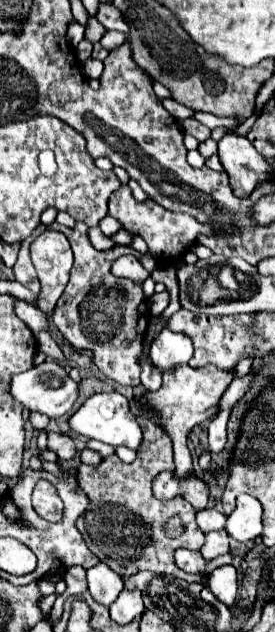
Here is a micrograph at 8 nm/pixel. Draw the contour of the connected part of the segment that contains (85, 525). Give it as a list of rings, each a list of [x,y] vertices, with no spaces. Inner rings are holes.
[[[138,417],[138,421],[144,431],[144,439],[132,463],[122,463],[116,455],[110,455],[104,457],[96,467],[80,463],[80,467],[76,469],[76,481],[90,497],[90,505],[86,513],[82,513],[76,521],[76,527],[82,533],[88,549],[122,577],[130,577],[138,571],[148,569],[156,575],[172,575],[188,583],[196,583],[200,581],[200,575],[184,573],[174,565],[174,551],[178,547],[200,549],[200,537],[204,537],[204,533],[196,525],[196,509],[184,497],[158,501],[152,495],[154,477],[160,471],[174,471],[172,439],[160,425],[144,417]],[[172,515],[178,515],[186,525],[186,533],[178,539],[168,539],[162,529],[164,521]]]

